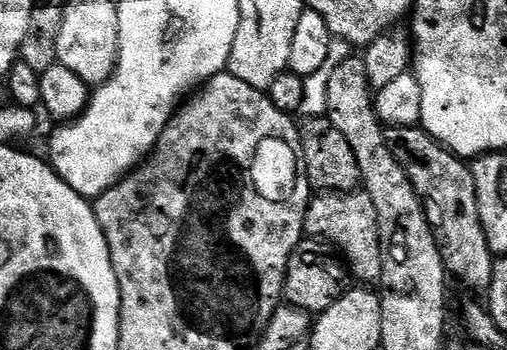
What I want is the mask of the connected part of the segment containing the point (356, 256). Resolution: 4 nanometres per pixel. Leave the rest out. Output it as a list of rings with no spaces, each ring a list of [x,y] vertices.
[[[319,192],[306,208],[304,233],[307,238],[321,239],[340,254],[349,272],[359,277],[359,282],[374,283],[382,276],[382,230],[376,203],[369,192],[323,193]]]

